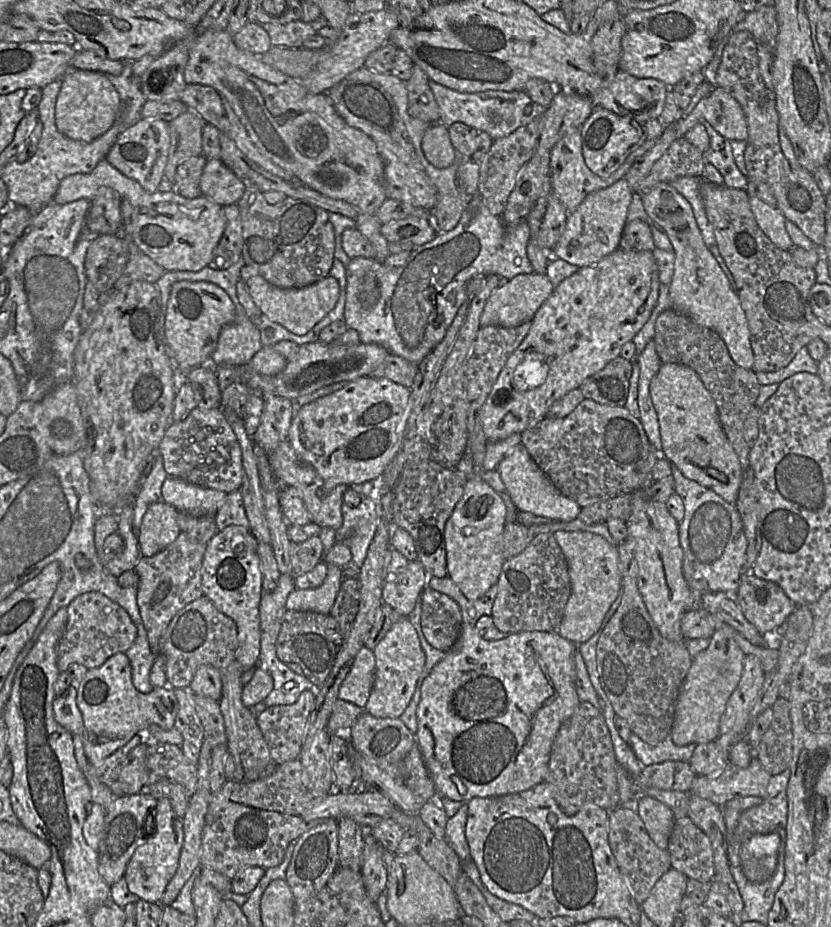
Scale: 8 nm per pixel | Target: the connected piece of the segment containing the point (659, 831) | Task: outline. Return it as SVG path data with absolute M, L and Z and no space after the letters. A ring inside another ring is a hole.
M643 796L638 799L637 813L653 842L659 848L667 849L676 820L671 809L655 798Z

